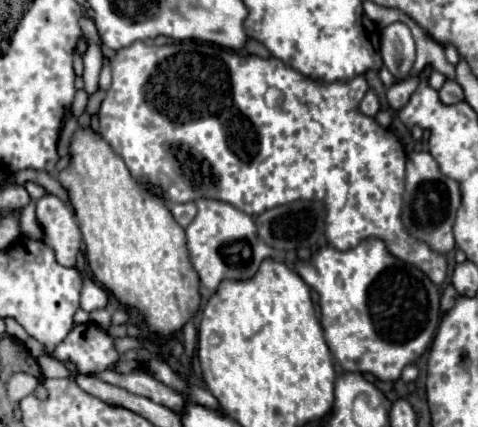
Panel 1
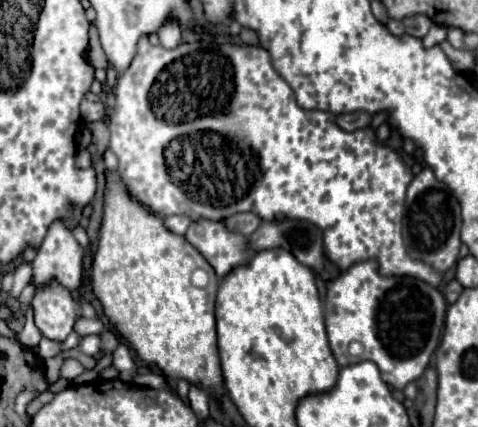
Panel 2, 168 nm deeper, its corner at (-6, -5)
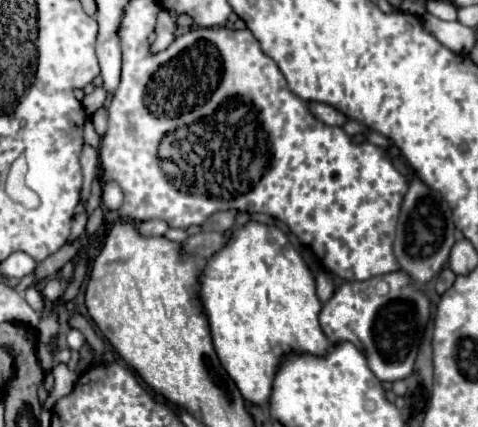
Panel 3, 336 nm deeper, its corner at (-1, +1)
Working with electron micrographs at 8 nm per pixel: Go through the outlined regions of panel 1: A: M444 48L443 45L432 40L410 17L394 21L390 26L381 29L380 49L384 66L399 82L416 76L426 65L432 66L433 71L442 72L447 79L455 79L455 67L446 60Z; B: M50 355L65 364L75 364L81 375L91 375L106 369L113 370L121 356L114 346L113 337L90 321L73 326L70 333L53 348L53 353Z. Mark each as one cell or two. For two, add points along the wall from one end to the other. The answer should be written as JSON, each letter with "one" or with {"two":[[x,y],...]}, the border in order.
{"A":{"two":[[401,20],[407,25],[415,45],[415,58],[408,72],[409,77]]},"B":"one"}

